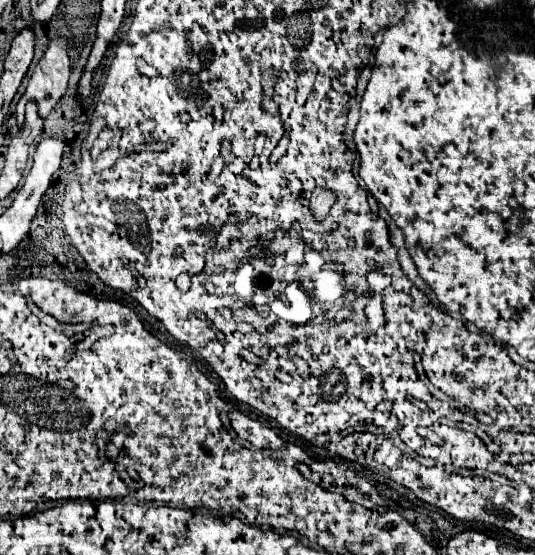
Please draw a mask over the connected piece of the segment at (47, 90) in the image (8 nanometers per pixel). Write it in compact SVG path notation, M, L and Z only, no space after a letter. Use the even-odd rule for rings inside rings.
M56 36L50 40L46 54L38 62L32 78L28 80L26 92L16 108L18 128L24 126L24 104L34 98L40 106L40 116L46 118L58 100L64 96L70 78L70 60L68 60L68 40Z

